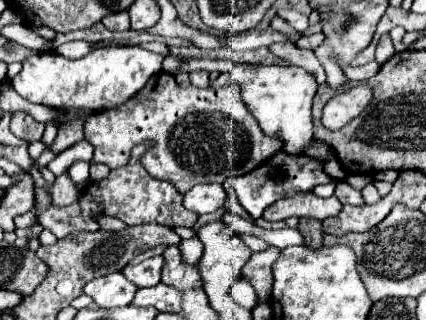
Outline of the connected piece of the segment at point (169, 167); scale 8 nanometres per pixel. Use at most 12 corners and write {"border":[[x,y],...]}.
{"border":[[150,76],[88,116],[92,164],[146,172],[186,194],[282,148],[238,84]]}

